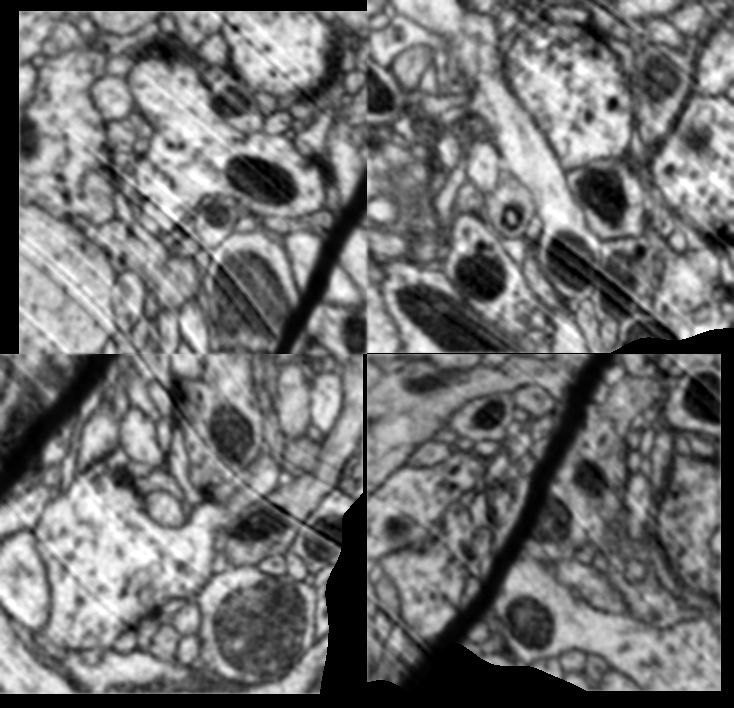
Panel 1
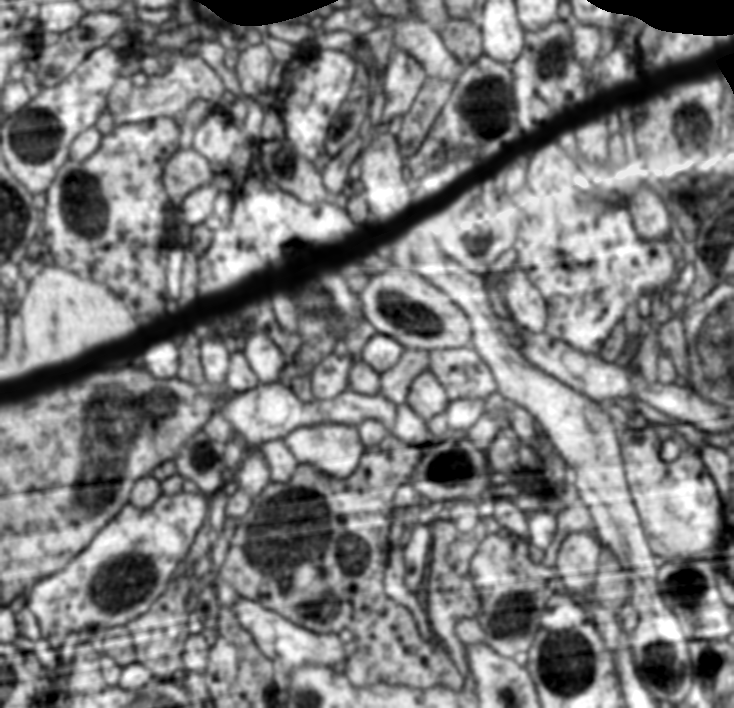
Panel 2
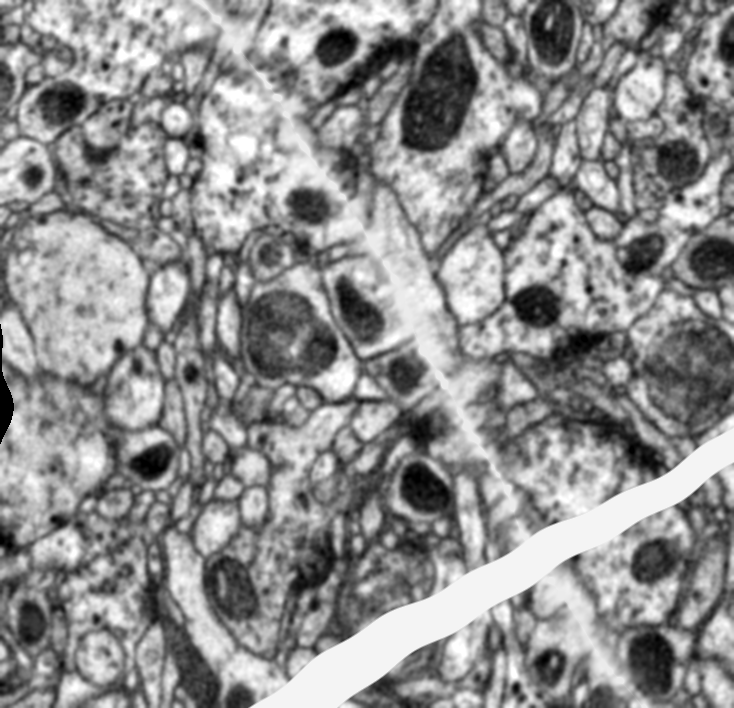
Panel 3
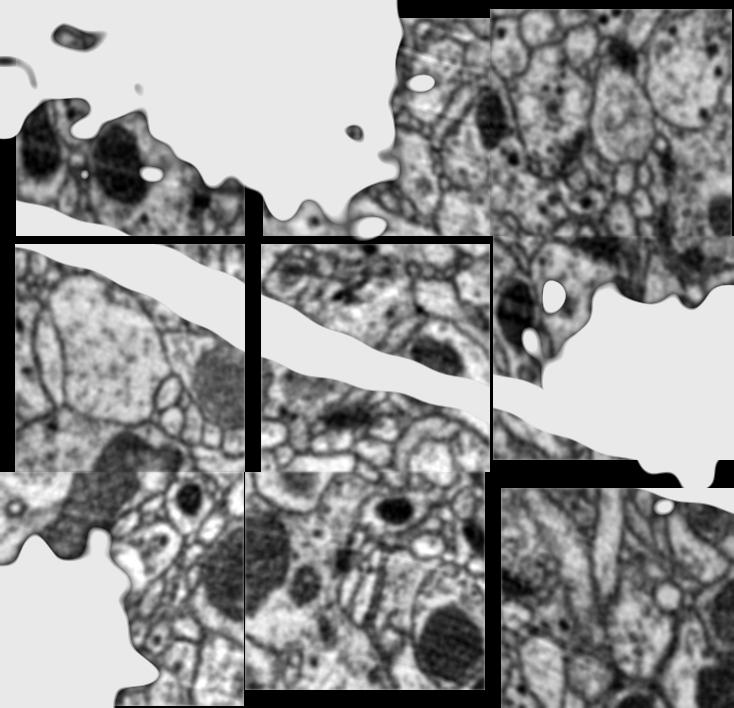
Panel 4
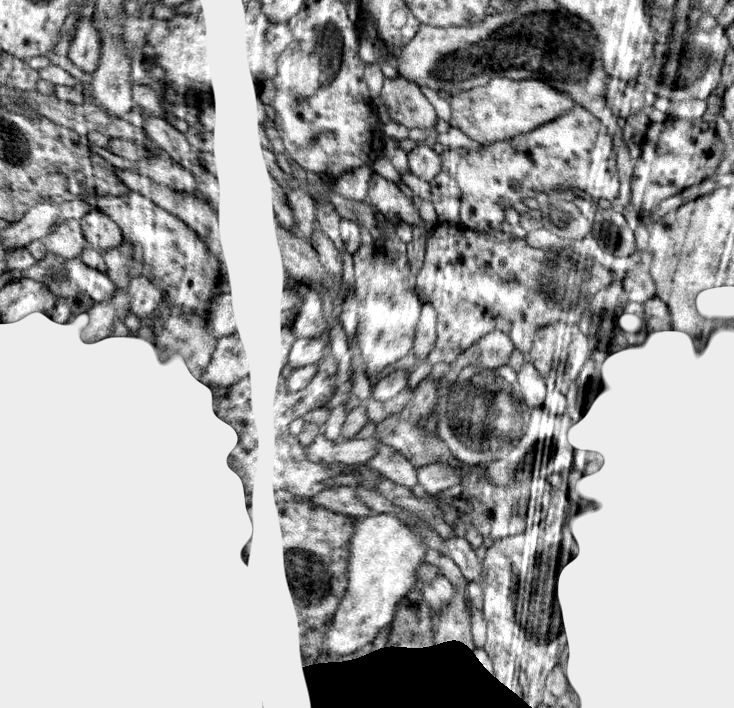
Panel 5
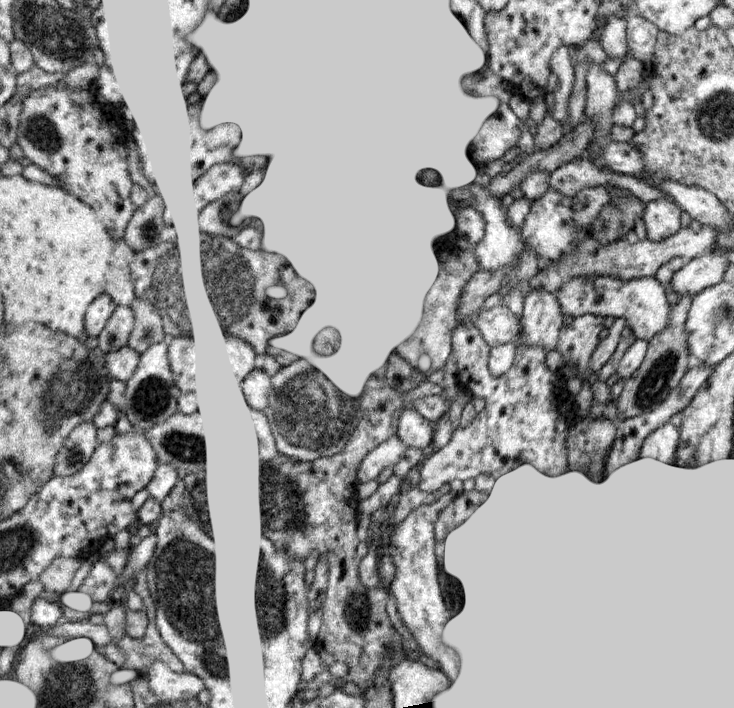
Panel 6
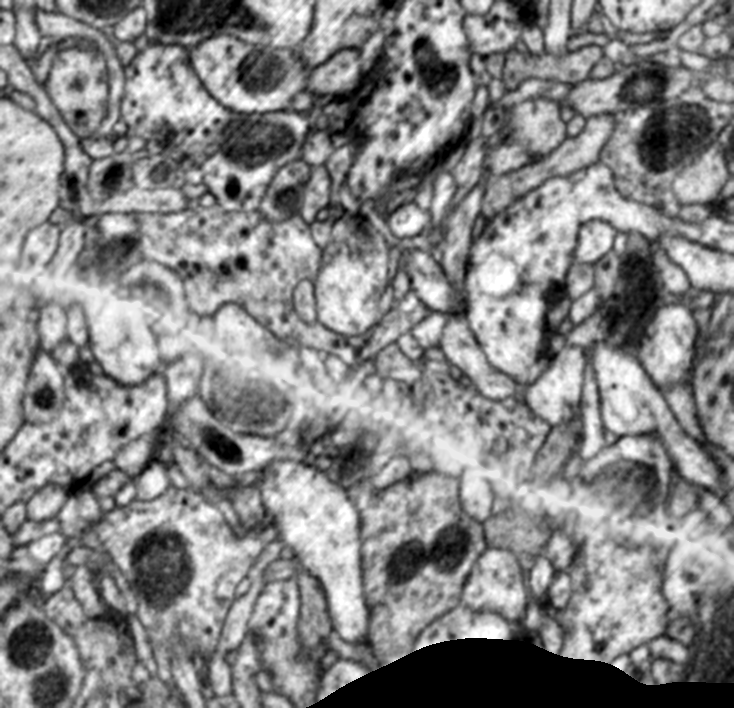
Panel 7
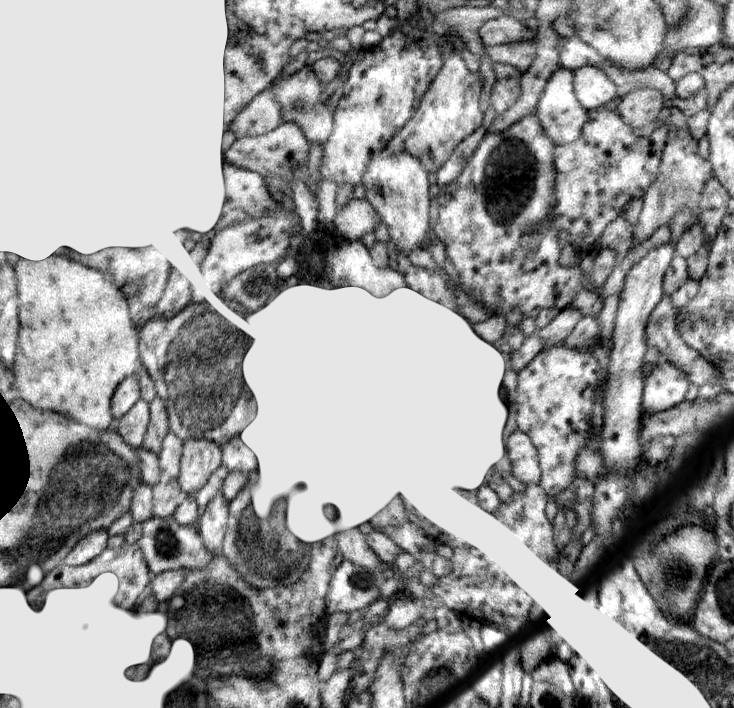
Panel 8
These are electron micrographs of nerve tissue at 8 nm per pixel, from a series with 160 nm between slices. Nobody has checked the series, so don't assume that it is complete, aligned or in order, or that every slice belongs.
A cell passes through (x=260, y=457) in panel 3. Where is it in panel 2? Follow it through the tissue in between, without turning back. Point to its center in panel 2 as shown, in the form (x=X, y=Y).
(x=256, y=473)

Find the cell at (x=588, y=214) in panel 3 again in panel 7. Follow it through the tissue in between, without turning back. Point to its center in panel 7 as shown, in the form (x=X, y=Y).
(x=598, y=239)

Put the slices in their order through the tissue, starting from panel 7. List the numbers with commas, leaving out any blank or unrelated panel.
7, 5, 6, 8, 4, 2, 1, 3

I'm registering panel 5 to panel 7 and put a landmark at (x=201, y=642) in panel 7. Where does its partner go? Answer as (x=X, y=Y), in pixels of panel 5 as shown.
(x=511, y=659)

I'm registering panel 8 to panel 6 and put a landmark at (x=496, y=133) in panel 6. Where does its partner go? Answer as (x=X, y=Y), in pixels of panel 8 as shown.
(x=523, y=293)

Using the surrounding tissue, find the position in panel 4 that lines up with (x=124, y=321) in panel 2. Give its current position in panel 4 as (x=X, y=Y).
(x=146, y=323)

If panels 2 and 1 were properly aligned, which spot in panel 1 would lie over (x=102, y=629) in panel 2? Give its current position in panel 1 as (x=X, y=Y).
(x=373, y=577)

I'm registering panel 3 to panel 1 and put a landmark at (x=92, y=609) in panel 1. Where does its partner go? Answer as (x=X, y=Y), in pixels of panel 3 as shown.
(x=530, y=319)

